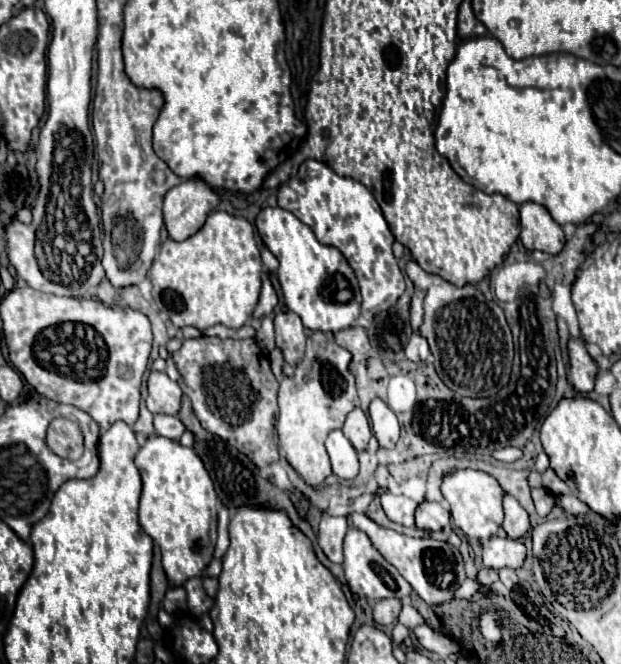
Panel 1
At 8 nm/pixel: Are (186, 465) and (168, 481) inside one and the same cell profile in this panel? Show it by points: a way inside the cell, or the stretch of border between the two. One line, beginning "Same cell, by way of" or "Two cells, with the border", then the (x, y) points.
Same cell, by way of (180, 459)

